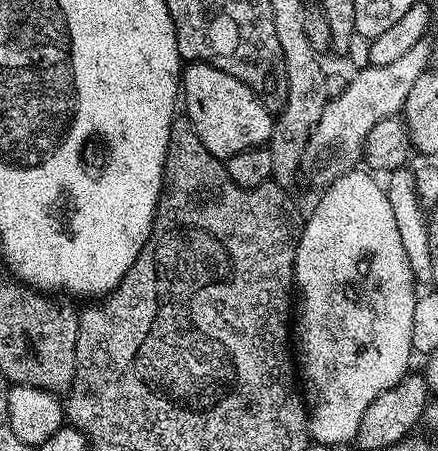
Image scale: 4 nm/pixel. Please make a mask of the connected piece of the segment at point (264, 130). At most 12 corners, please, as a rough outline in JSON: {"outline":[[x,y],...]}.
{"outline":[[181,70],[181,106],[226,159],[271,141],[272,111],[237,76]]}

